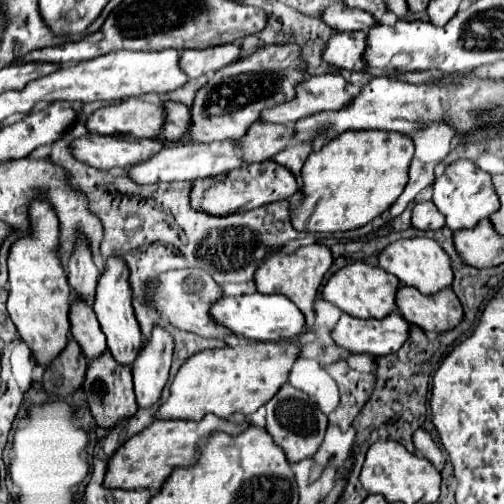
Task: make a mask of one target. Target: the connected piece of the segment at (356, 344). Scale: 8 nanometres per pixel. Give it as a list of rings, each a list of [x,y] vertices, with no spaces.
[[[399,312],[387,316],[387,320],[359,320],[343,314],[331,336],[349,352],[387,356],[405,344],[407,332],[409,322]]]

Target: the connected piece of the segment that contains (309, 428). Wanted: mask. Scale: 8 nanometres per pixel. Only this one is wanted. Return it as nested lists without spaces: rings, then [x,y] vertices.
[[[283,384],[283,388],[279,388],[279,392],[265,404],[265,408],[267,408],[265,430],[273,436],[275,444],[285,450],[289,462],[311,458],[317,452],[327,430],[327,416],[309,400],[305,392],[299,392],[291,384]]]

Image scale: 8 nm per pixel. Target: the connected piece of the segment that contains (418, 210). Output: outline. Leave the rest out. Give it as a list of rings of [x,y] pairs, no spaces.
[[[431,200],[415,204],[411,222],[413,222],[415,228],[421,228],[421,230],[437,230],[437,228],[445,226],[443,214],[435,208],[435,204]]]

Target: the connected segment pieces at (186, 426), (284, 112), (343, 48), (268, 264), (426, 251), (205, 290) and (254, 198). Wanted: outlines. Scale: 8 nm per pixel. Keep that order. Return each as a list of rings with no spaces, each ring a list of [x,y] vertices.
[[[248,418],[239,422],[233,420],[155,420],[139,434],[131,436],[123,446],[115,450],[115,454],[107,462],[105,472],[105,488],[161,488],[165,478],[171,474],[175,466],[187,466],[195,460],[197,446],[213,432],[225,430],[229,434],[239,434],[251,424]]]
[[[321,74],[311,76],[297,86],[297,96],[275,108],[269,108],[261,114],[261,120],[275,124],[295,124],[315,112],[339,110],[343,104],[351,102],[353,94],[347,90],[347,80],[339,74]]]
[[[335,32],[323,50],[325,62],[345,68],[365,72],[367,64],[363,64],[363,48],[365,48],[365,32]]]
[[[325,244],[301,246],[291,254],[285,254],[279,248],[273,248],[267,254],[263,266],[257,268],[255,284],[257,284],[259,292],[279,292],[279,294],[289,296],[289,300],[295,302],[295,306],[299,306],[299,310],[305,314],[305,318],[307,318],[305,332],[309,332],[311,326],[313,326],[313,320],[315,320],[313,300],[317,296],[317,290],[319,290],[319,286],[323,282],[325,272],[329,270],[329,266],[331,266],[331,252],[329,252],[329,248]]]
[[[417,236],[417,238],[401,238],[391,244],[387,244],[381,254],[379,254],[379,266],[399,278],[401,284],[413,286],[421,290],[423,294],[435,294],[453,282],[453,272],[451,272],[451,260],[443,252],[443,248],[427,238],[427,236]]]
[[[183,268],[183,270],[171,270],[161,274],[159,286],[155,294],[151,294],[151,298],[155,298],[153,306],[179,330],[187,330],[203,338],[219,338],[219,340],[233,336],[229,328],[223,328],[221,324],[215,326],[215,320],[211,320],[211,314],[209,314],[211,304],[223,298],[223,288],[207,272],[199,268]]]
[[[263,160],[257,164],[249,164],[247,168],[239,168],[233,170],[229,174],[225,174],[223,182],[211,186],[201,200],[201,210],[207,214],[215,214],[215,216],[225,216],[225,214],[233,214],[237,210],[253,210],[259,208],[263,204],[271,204],[277,200],[287,200],[289,196],[293,196],[299,190],[297,180],[293,176],[293,172],[273,160]]]

